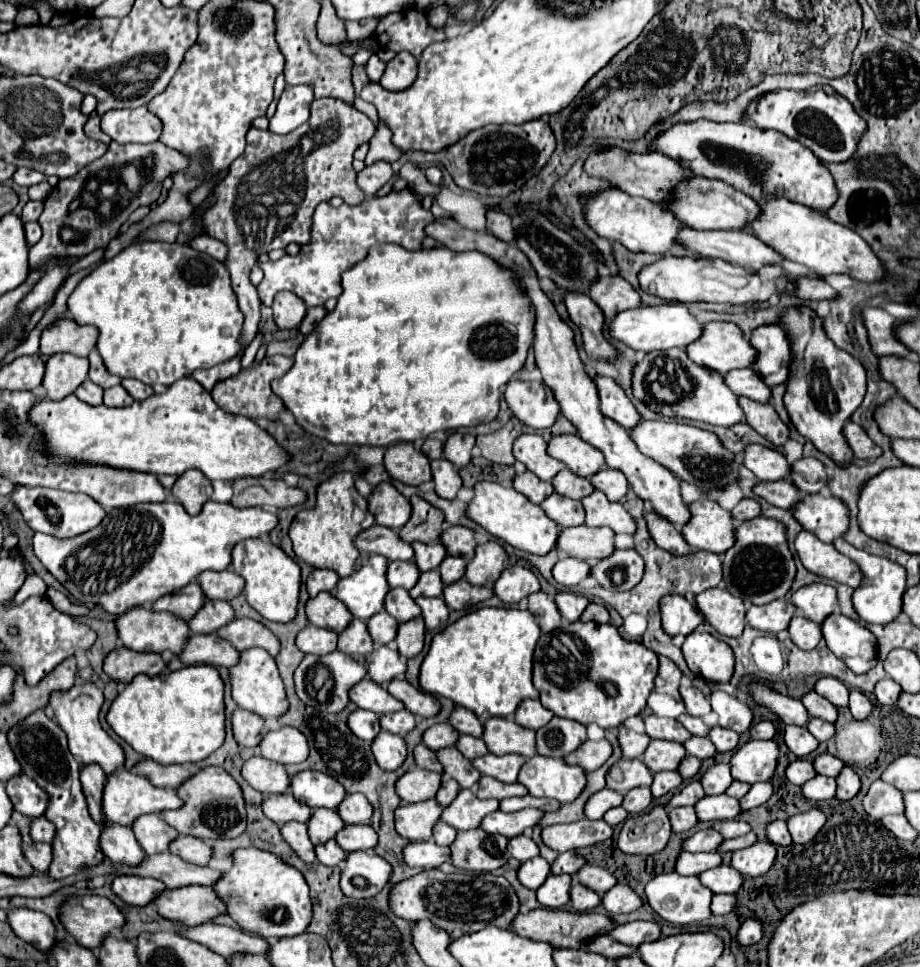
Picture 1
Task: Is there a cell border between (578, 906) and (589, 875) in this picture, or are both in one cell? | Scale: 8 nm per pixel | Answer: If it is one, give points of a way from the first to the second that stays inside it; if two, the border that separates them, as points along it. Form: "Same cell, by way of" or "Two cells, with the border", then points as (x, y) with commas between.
Two cells, with the border (573, 878), (577, 879), (582, 885), (585, 885), (587, 888), (590, 888), (591, 890), (593, 890), (593, 892), (596, 892), (601, 897)

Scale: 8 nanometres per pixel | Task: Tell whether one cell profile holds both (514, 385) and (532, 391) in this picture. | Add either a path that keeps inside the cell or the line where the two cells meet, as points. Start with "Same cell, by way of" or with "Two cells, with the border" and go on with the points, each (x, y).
Same cell, by way of (525, 395)

